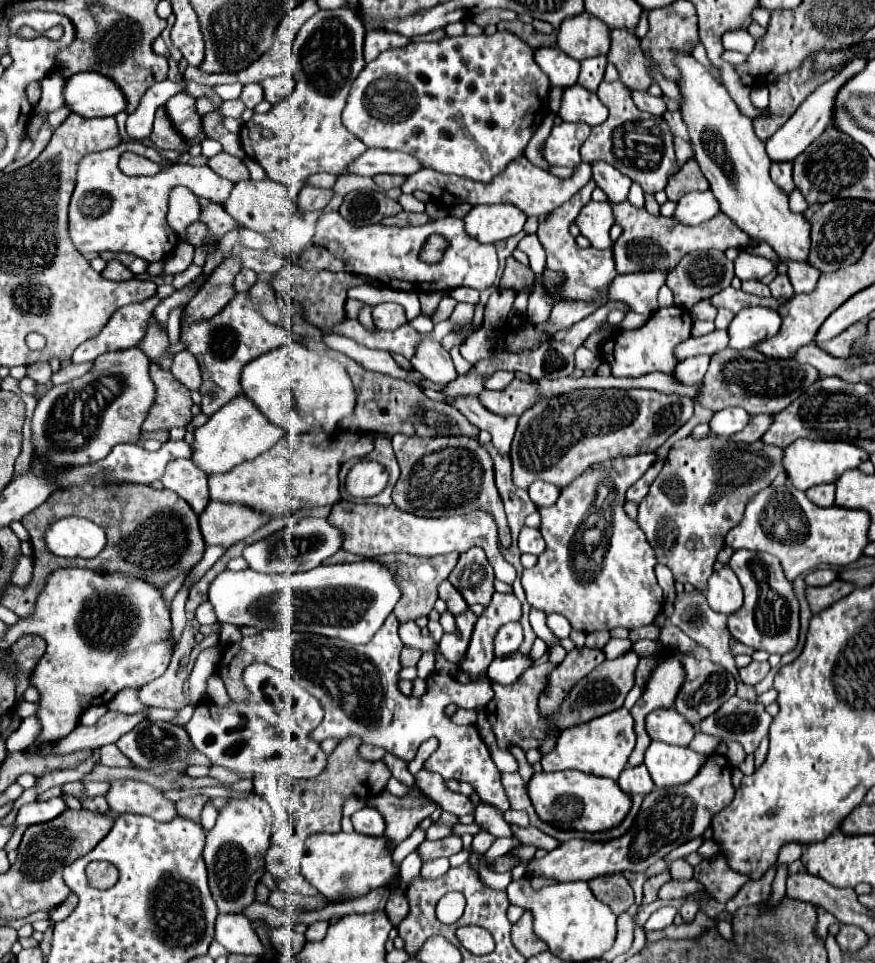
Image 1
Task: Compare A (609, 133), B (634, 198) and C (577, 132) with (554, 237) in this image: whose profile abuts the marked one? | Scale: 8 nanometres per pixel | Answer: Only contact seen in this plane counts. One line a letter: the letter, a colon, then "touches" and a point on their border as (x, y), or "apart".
A: apart
B: apart
C: apart

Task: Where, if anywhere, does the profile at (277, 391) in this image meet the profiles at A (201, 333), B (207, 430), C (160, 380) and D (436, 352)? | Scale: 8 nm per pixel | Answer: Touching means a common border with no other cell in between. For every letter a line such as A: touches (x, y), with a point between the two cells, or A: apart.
A: touches (257, 357)
B: touches (261, 412)
C: apart
D: apart

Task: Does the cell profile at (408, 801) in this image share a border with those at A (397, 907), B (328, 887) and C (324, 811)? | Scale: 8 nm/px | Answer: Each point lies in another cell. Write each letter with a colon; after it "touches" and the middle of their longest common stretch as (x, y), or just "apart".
A: apart
B: touches (386, 845)
C: touches (374, 795)

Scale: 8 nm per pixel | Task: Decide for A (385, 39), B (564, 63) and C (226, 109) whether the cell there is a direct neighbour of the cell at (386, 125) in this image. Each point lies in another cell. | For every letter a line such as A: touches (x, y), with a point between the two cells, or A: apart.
A: touches (388, 49)
B: touches (540, 69)
C: apart

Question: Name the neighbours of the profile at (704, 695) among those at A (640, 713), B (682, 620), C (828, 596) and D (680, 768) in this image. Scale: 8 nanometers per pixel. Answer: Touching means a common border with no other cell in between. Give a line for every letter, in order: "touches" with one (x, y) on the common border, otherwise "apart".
A: touches (683, 680)
B: touches (717, 663)
C: apart
D: apart

